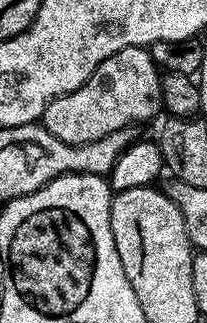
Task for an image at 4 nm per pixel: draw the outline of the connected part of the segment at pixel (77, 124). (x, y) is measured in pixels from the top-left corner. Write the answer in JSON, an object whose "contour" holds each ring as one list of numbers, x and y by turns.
{"contour":[[125,48,100,62,84,86,48,102,40,123,56,134,60,142,87,144,104,138,104,134,112,134,112,130,137,125,137,120,150,120,154,112,162,111,162,77,158,65,146,48]]}

